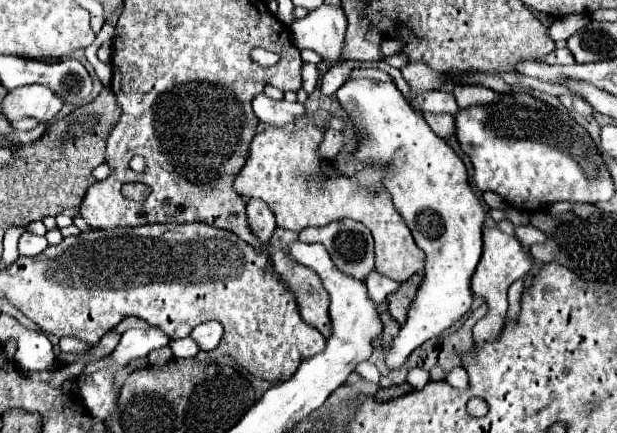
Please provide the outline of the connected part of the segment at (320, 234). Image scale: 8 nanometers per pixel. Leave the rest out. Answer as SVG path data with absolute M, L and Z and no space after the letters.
M337 220L337 222L331 222L327 226L309 226L305 230L299 232L299 240L301 242L321 242L331 260L337 264L339 270L343 270L345 274L351 274L353 278L359 278L359 280L365 280L367 274L373 270L373 264L375 264L375 254L373 254L373 236L369 232L369 228L357 220Z

